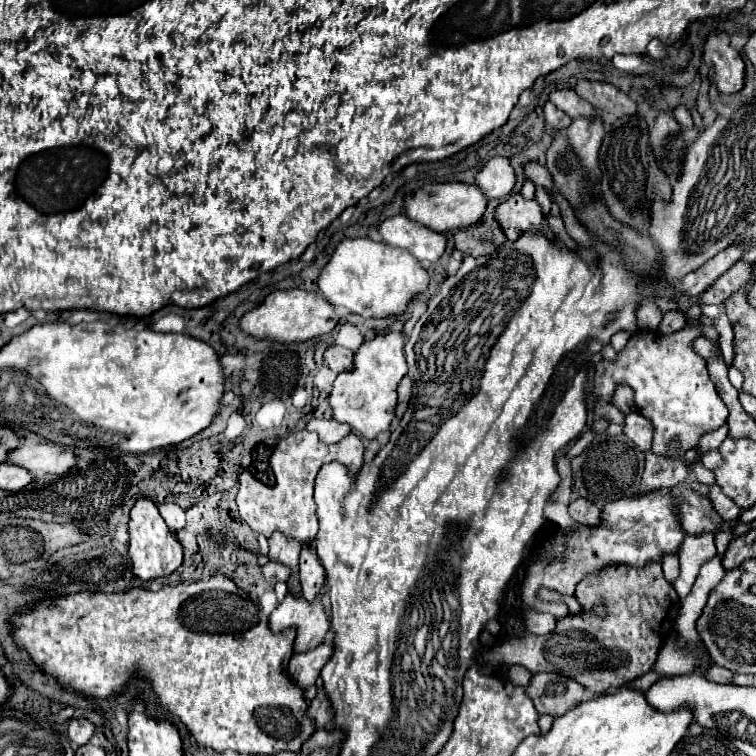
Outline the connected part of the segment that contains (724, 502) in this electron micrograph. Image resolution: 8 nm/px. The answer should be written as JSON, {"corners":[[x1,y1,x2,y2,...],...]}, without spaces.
{"corners":[[714,484,714,486,710,488,708,498,710,498,710,502,712,502,712,508,714,508,724,520,736,520,736,518,738,518,740,510,736,508,736,504,734,504,728,496,724,496,724,492,718,488,718,484]]}

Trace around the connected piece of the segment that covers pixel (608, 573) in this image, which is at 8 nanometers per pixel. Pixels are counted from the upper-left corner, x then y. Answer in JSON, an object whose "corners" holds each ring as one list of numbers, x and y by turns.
{"corners":[[650,562,640,568,628,564,604,566,578,582,576,598,584,610,592,608,592,604,600,600,606,602,608,616,566,616,558,620,556,630,550,632,550,636,524,636,504,642,500,646,500,662,520,664,532,674,558,672,580,682,590,694,604,694,654,668,658,652,668,630,674,628,674,618,680,608,680,598,672,584,666,582,658,562]]}

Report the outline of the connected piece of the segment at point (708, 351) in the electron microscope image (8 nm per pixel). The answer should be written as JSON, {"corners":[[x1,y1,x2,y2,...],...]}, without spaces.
{"corners":[[702,336,692,342,692,348,694,348,694,352,696,352,698,356,706,356,706,358,714,356,714,346,712,346,712,342,706,340,706,338,702,338]]}

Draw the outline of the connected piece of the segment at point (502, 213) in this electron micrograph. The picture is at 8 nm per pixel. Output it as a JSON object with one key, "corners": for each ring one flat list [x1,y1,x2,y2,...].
{"corners":[[514,194,496,208,496,220,508,240,518,240,526,232,536,234,540,230,542,212,536,200,524,200,520,194]]}

